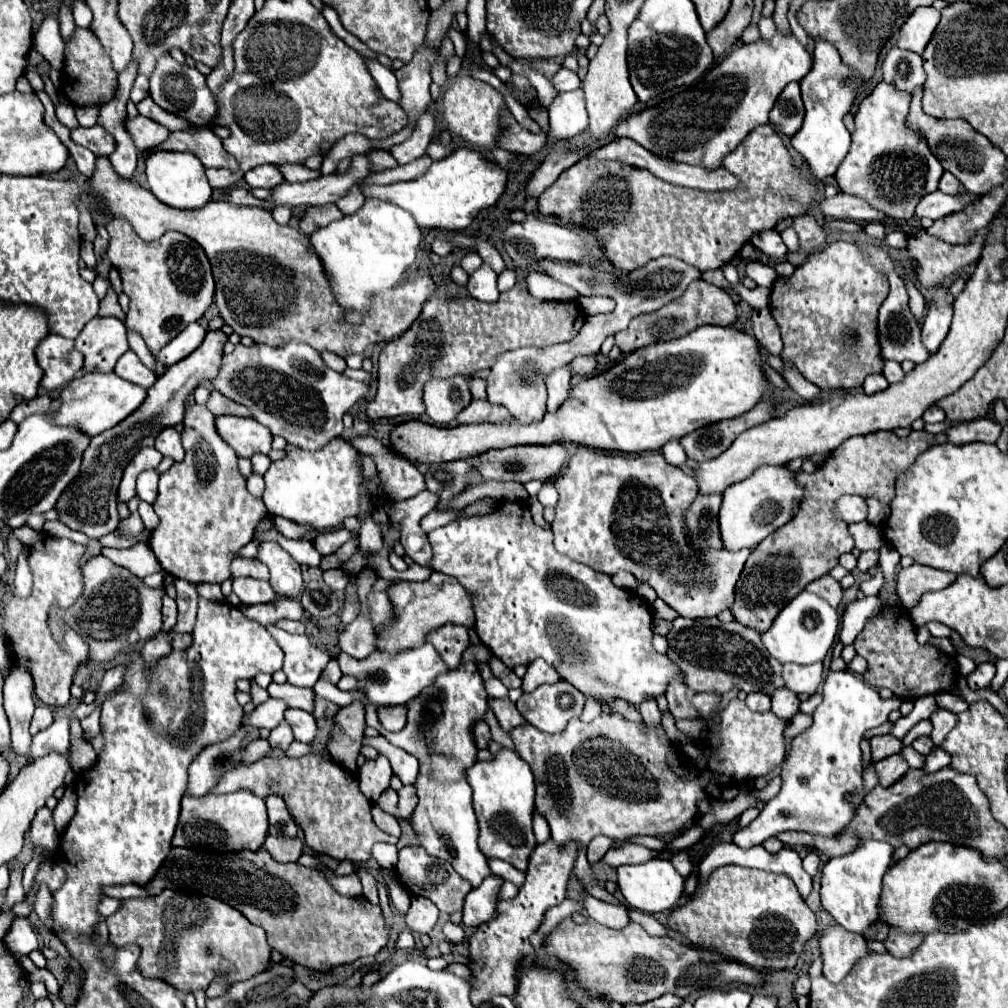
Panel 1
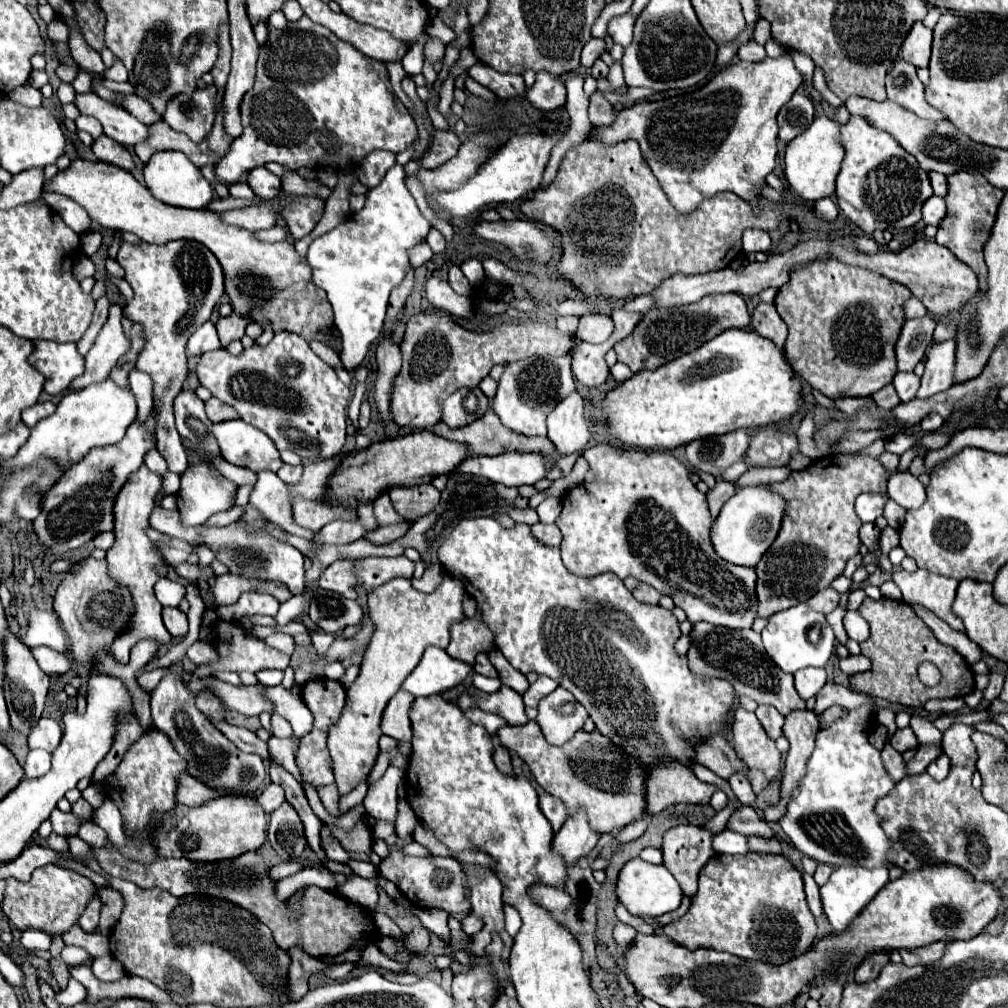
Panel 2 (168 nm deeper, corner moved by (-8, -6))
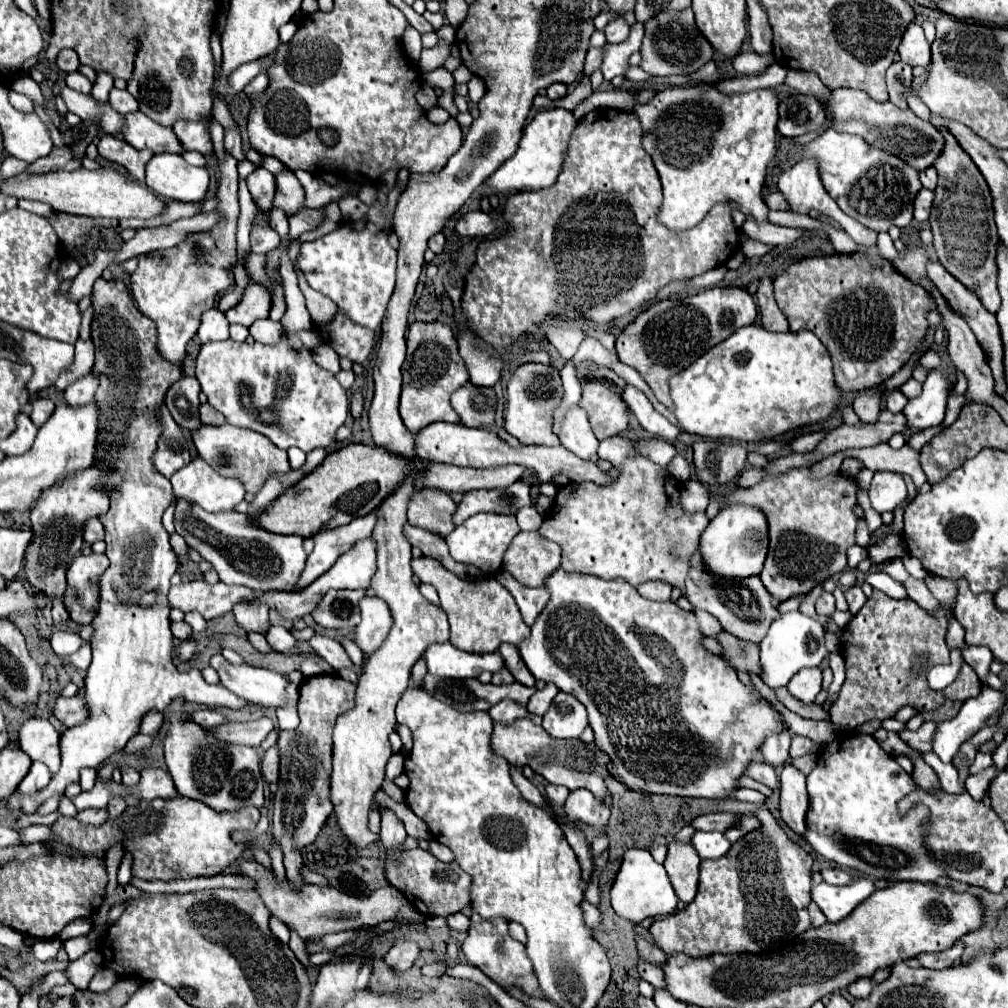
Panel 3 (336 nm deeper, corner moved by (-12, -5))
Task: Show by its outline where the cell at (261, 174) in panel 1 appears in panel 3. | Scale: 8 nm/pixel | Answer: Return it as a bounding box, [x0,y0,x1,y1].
[248,168,276,212]

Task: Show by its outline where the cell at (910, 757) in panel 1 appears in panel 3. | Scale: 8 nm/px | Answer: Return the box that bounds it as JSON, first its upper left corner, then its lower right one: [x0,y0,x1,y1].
[920,752,964,794]

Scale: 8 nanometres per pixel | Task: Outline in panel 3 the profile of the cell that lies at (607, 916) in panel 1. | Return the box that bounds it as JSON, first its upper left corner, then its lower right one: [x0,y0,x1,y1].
[638,958,666,988]

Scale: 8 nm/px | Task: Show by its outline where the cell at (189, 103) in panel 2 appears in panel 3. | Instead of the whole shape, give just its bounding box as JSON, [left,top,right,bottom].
[172,118,218,169]

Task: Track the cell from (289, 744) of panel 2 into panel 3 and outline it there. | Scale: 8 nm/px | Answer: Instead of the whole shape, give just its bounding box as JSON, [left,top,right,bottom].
[260,746,278,784]

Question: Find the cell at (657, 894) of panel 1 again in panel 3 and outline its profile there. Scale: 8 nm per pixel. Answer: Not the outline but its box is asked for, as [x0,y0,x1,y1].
[610,848,678,924]

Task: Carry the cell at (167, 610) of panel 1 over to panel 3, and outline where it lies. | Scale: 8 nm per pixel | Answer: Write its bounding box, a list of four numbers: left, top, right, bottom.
[172,622,192,640]

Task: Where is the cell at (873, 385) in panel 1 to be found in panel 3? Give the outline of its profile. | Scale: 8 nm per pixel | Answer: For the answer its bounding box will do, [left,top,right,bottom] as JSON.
[886,390,908,414]

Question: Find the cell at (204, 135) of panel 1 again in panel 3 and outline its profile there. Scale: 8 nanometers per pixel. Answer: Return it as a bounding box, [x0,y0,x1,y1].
[122,110,182,154]

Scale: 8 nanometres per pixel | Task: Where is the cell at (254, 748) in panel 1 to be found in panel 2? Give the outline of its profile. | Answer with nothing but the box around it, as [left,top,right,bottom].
[152,659,266,791]

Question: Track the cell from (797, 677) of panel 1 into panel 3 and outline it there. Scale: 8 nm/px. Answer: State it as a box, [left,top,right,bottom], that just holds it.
[786,668,822,704]

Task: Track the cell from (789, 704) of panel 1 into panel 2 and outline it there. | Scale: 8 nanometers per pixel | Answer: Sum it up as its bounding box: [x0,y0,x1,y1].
[764,709,818,822]

